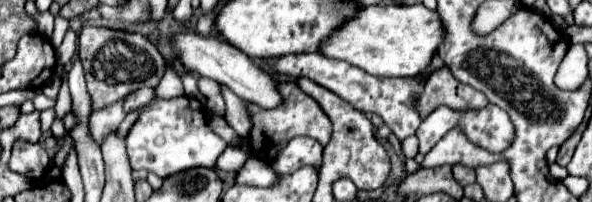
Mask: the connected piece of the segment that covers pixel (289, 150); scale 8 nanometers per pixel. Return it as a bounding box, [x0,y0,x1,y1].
[270,137,322,173]

